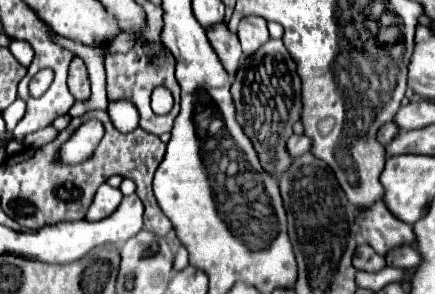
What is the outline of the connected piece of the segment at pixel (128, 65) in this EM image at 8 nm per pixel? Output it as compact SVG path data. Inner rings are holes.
M131 50L125 56L123 54L107 56L105 58L105 72L107 72L107 98L109 100L131 100L137 106L139 114L141 114L139 124L141 124L143 130L147 130L147 132L151 132L155 136L161 136L163 132L171 132L173 120L179 114L179 84L177 84L175 74L173 74L175 72L175 62L173 60L169 60L165 66L155 68L155 64L143 64L143 62L135 60L135 50ZM157 86L169 88L173 98L175 98L173 110L169 114L165 114L165 116L157 116L149 106L149 96L151 96L153 88L157 88Z

